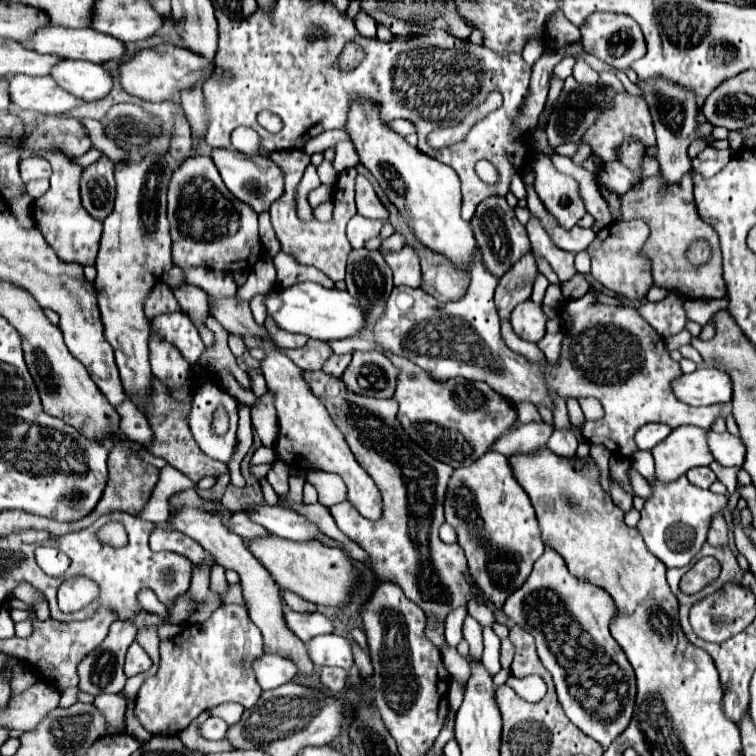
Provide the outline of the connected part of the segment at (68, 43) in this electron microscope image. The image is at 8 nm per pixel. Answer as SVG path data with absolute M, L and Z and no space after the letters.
M48 25L40 29L24 47L38 53L52 53L64 59L86 59L92 63L106 63L122 59L126 45L112 35L94 29L64 29Z

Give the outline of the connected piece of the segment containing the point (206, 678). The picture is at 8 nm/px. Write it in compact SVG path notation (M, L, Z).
M236 603L220 605L208 621L198 625L188 625L180 635L160 643L160 669L138 691L136 707L134 707L136 719L150 733L162 733L162 731L176 733L186 729L202 711L218 707L220 703L236 701L242 707L250 709L262 693L260 685L256 683L256 675L252 675L252 663L262 653L264 649L262 649L260 629L250 621L244 605L236 605Z

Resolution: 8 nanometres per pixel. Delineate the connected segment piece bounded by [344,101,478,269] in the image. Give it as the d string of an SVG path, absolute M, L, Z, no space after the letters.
M354 101L344 131L352 137L352 143L360 155L360 163L376 177L388 201L406 219L414 237L430 251L436 251L466 269L474 261L478 247L472 235L472 225L460 217L462 195L456 171L420 153L416 147L410 147L402 135L386 127L372 103Z

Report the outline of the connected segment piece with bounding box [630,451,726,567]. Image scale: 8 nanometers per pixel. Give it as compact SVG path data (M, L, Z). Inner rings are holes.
M638 451L630 463L634 469L640 471L640 475L648 481L652 487L652 497L646 499L640 521L636 529L644 537L644 543L652 555L656 555L660 561L666 563L666 567L684 567L690 563L690 559L702 549L706 541L706 533L710 529L710 521L716 513L722 513L726 507L726 495L716 495L710 489L700 489L688 483L686 475L672 483L660 483L658 479L652 479L654 475L654 459L650 451Z

